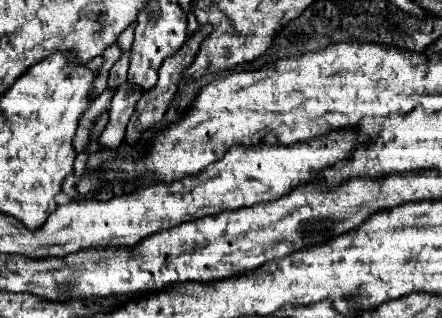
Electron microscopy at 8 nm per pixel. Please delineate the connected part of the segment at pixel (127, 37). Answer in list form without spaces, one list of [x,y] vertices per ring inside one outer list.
[[[131,22],[131,24],[127,26],[127,30],[125,30],[125,32],[117,38],[117,44],[123,48],[123,52],[131,48],[131,42],[133,42],[133,30],[135,30],[135,26],[137,26],[137,22]]]

